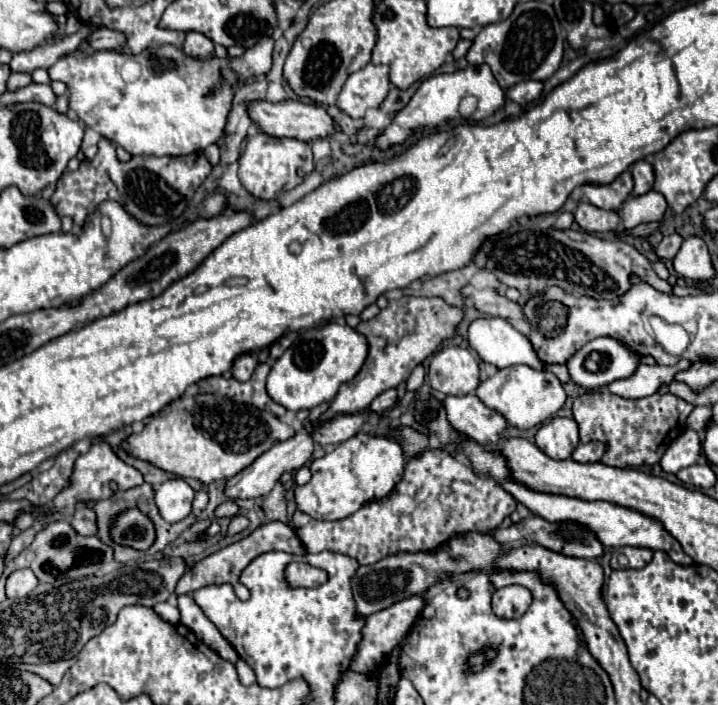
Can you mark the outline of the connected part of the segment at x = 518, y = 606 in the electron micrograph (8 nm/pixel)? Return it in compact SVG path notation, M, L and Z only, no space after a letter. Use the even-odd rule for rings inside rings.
M508 585L498 589L492 595L492 609L498 617L506 617L506 619L514 619L524 615L524 611L530 607L532 595L526 587L520 585Z

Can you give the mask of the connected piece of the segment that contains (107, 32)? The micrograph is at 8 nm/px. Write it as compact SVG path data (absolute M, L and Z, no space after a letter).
M98 27L86 37L86 45L90 45L90 49L96 49L96 51L102 51L102 49L118 51L122 43L124 43L124 35L106 27Z

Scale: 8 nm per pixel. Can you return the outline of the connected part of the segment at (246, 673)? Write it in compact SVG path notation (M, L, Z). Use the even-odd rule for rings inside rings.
M242 659L236 663L236 669L238 669L238 677L240 677L240 681L242 681L242 683L246 683L246 685L256 683L256 675L254 675L252 667L250 667L250 665L246 665Z

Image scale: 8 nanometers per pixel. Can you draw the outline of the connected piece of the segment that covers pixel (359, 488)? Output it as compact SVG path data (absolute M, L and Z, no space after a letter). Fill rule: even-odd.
M362 431L312 461L312 479L294 489L298 509L314 519L344 519L364 507L364 503L390 495L404 475L404 465L404 451L396 439L386 433Z

